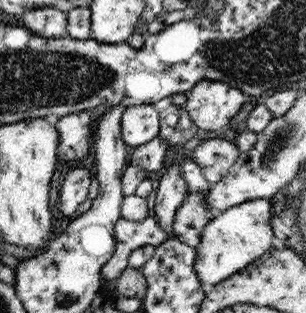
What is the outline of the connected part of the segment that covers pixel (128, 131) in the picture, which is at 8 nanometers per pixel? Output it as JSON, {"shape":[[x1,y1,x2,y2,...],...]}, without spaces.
{"shape":[[132,105,125,107,121,118,121,134,124,141,136,148,158,137,161,118,154,105]]}

